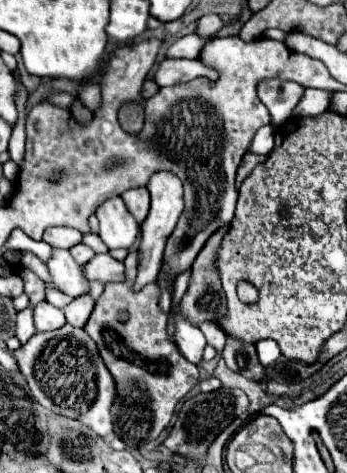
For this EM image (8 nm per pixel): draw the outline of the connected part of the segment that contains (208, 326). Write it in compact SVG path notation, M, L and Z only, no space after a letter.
M203 322L203 324L199 324L199 328L205 334L207 344L213 346L217 350L217 354L221 354L223 346L225 346L225 340L227 340L225 332L221 332L221 328L217 324L213 324L213 322Z

